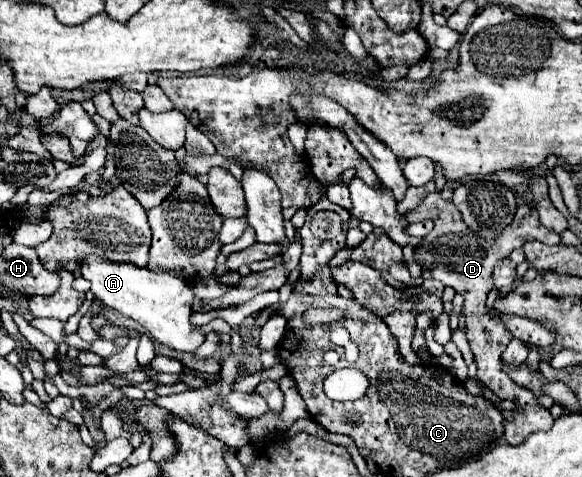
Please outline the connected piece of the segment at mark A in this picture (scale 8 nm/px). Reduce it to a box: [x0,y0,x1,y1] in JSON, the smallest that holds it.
[81,255,205,353]

